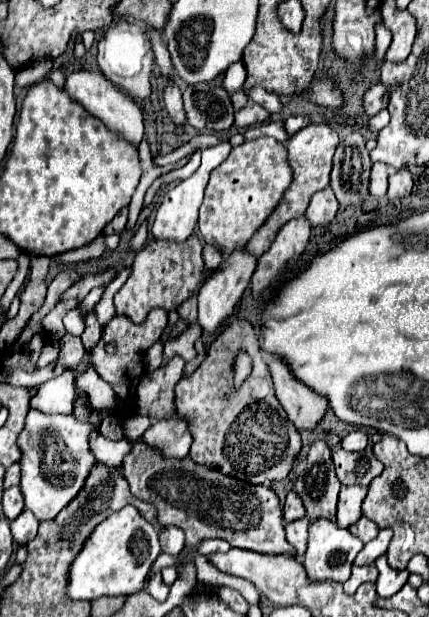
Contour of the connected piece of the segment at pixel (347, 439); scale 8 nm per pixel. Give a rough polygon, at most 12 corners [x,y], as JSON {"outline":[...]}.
{"outline":[[353,431],[343,437],[345,451],[363,451],[367,435]]}

